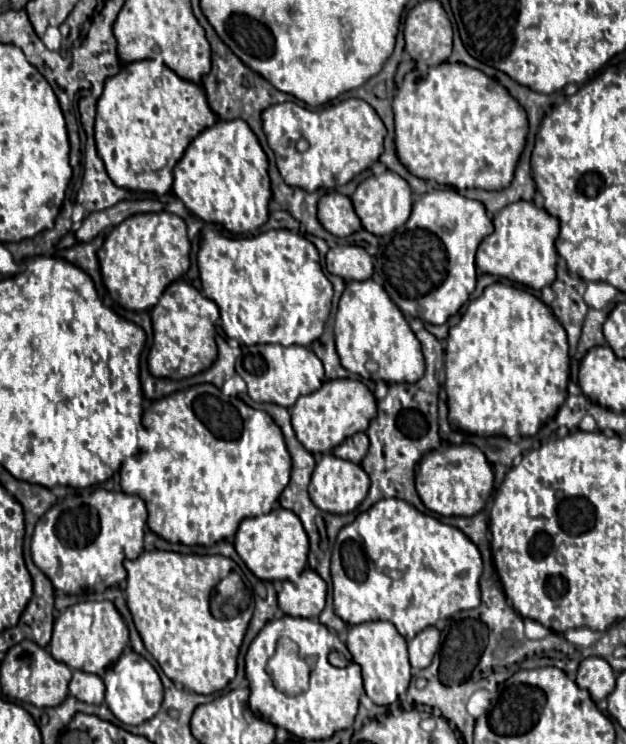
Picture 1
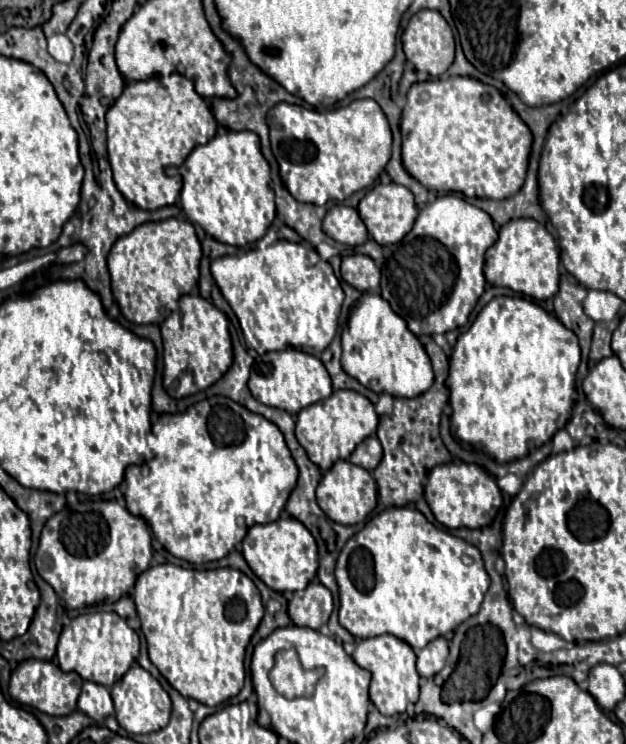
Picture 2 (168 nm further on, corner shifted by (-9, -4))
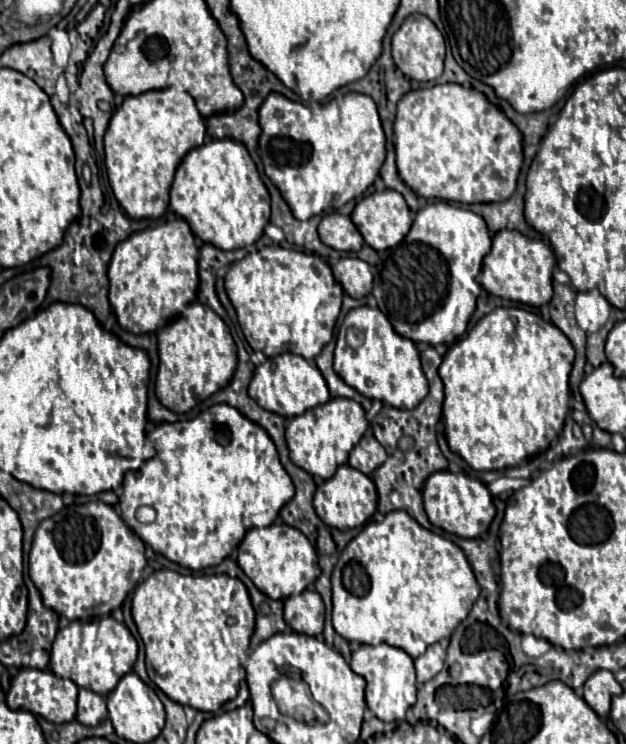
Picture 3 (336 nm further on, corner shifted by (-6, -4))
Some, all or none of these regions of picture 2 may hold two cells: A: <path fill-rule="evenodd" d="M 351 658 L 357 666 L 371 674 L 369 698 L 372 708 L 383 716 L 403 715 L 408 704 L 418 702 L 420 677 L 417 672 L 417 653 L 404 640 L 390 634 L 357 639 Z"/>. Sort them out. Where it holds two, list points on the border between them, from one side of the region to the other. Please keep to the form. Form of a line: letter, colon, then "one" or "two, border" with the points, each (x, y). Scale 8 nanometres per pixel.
A: one

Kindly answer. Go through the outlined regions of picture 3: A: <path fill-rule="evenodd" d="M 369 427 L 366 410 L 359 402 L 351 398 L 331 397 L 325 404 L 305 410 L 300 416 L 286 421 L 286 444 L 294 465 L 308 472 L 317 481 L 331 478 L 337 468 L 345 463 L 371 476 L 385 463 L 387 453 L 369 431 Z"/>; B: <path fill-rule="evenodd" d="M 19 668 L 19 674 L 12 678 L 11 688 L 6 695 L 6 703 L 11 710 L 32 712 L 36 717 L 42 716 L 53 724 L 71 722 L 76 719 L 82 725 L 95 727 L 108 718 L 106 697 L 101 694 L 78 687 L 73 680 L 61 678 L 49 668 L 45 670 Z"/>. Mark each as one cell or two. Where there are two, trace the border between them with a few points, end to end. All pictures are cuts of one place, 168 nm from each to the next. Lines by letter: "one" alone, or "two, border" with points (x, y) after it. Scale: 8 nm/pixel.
A: two, border (369, 431), (350, 450), (347, 458), (348, 462)
B: two, border (78, 687), (76, 703), (76, 718)

